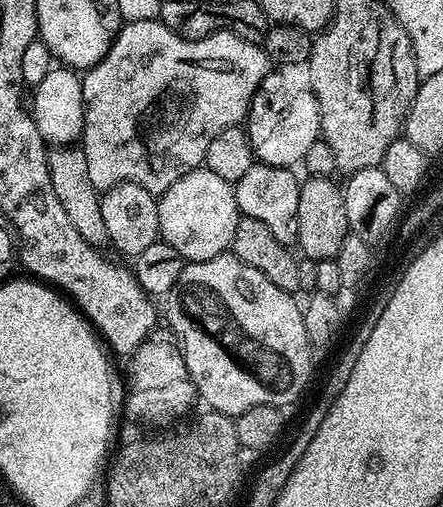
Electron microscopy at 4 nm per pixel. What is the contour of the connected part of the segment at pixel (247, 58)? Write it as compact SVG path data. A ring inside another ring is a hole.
M158 19L155 21L130 21L121 24L120 32L113 39L108 53L101 61L87 70L82 77L84 82L82 95L86 102L82 148L86 154L86 167L90 167L96 172L95 184L101 190L107 191L113 185L120 184L121 181L132 181L135 185L141 185L143 189L154 195L165 193L171 185L178 183L178 179L182 179L182 175L186 175L191 169L199 169L204 165L206 147L210 147L214 135L227 129L237 128L247 118L252 97L269 72L270 62L263 48L260 45L251 45L246 39L238 39L238 35L233 33L215 33L206 39L187 41L174 35L174 31L170 31L170 27L166 27Z

